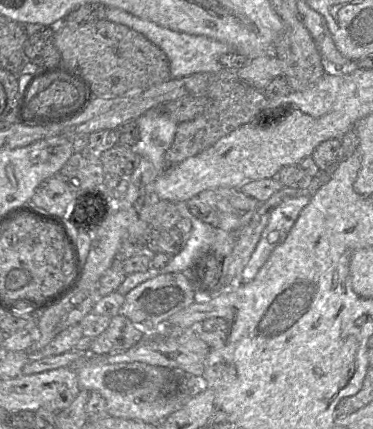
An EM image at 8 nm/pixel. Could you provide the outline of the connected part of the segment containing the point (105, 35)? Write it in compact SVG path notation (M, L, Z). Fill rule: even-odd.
M106 19L79 26L67 26L61 23L54 27L54 40L61 54L61 64L65 69L82 77L88 83L94 98L120 97L132 89L149 87L171 79L166 54L144 35L123 24Z

